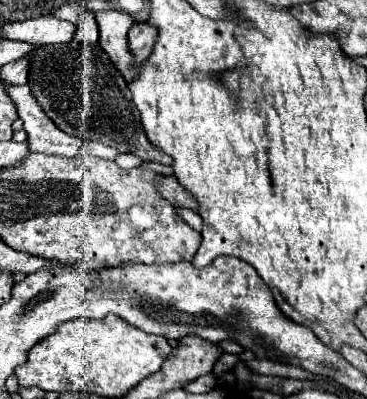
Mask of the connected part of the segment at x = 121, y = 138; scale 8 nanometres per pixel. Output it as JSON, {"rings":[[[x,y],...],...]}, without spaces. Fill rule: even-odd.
{"rings":[[[72,40],[66,44],[54,44],[54,46],[34,46],[34,50],[30,50],[24,58],[30,64],[30,68],[28,68],[30,92],[36,98],[36,102],[40,104],[40,108],[48,114],[48,118],[54,120],[54,124],[60,130],[64,130],[72,136],[78,136],[82,140],[94,140],[94,142],[102,142],[106,146],[114,146],[120,152],[136,154],[144,162],[158,162],[158,164],[172,166],[174,160],[170,156],[166,156],[160,148],[156,148],[146,138],[144,128],[140,124],[138,108],[132,102],[126,80],[122,78],[118,68],[114,68],[110,58],[106,56],[106,52],[102,52],[102,48],[98,44],[90,46],[90,44],[78,44],[78,40]]]}

